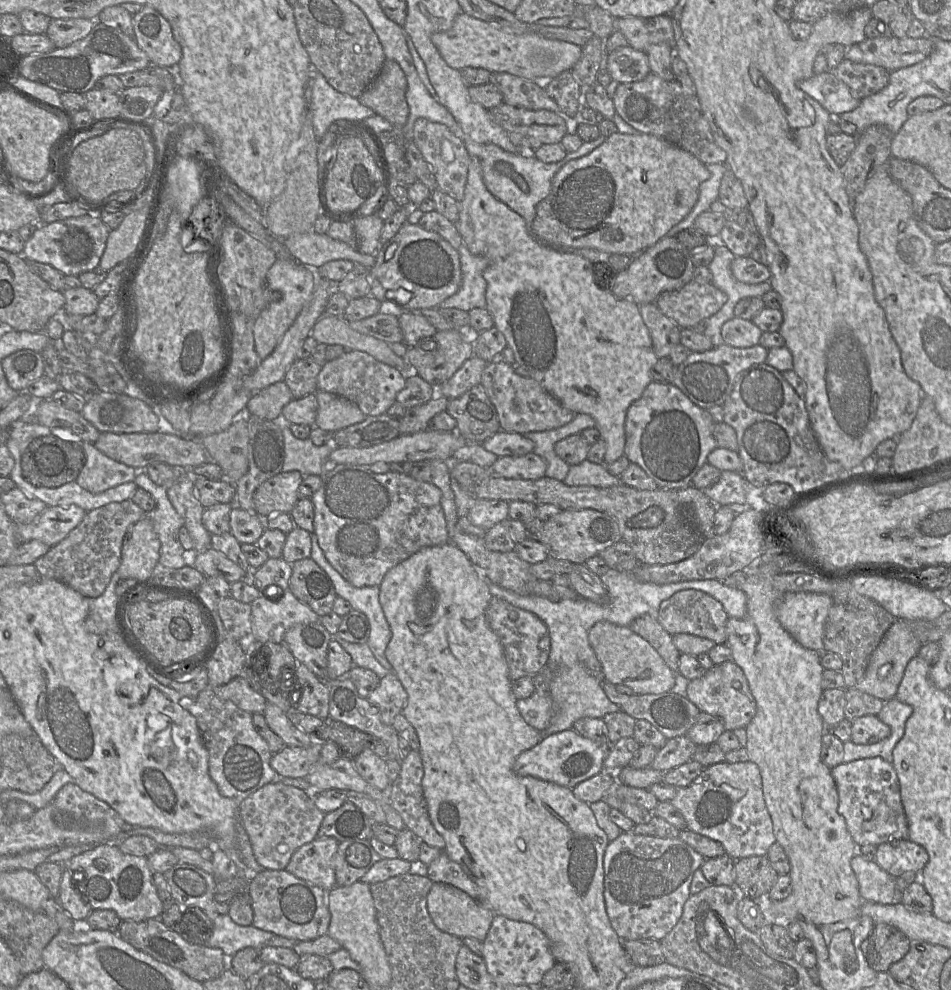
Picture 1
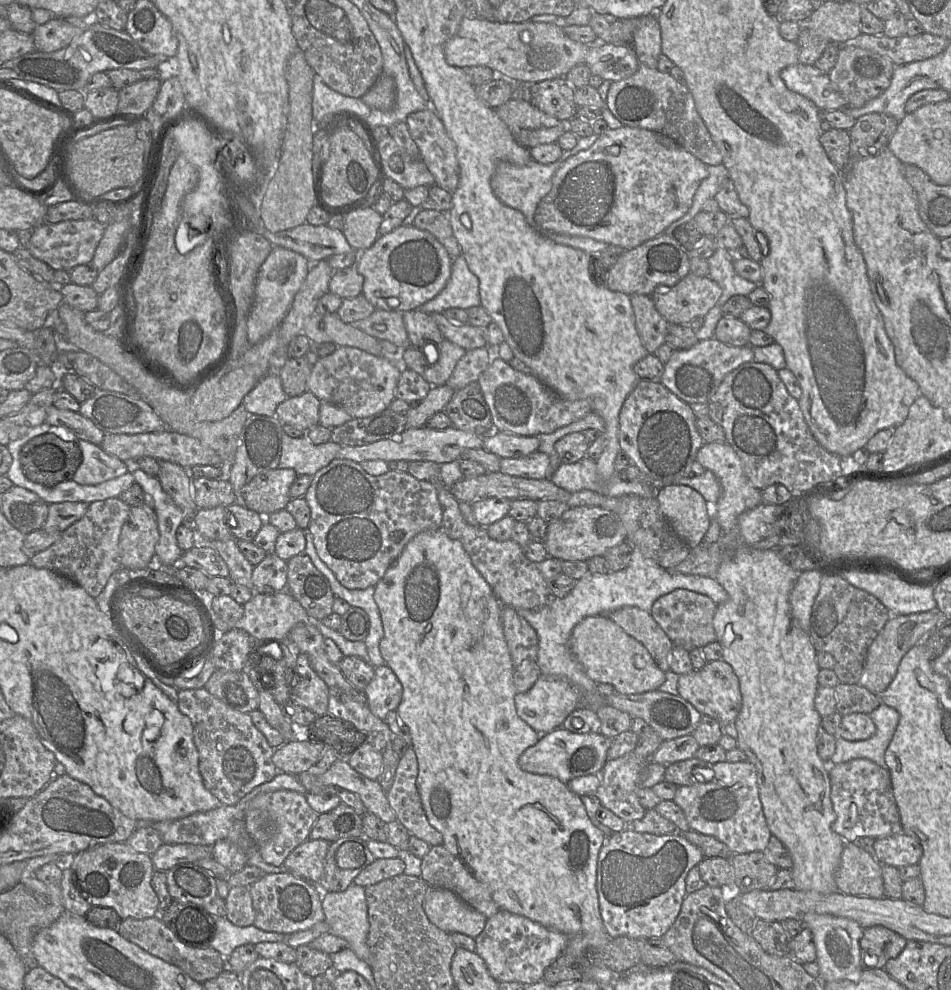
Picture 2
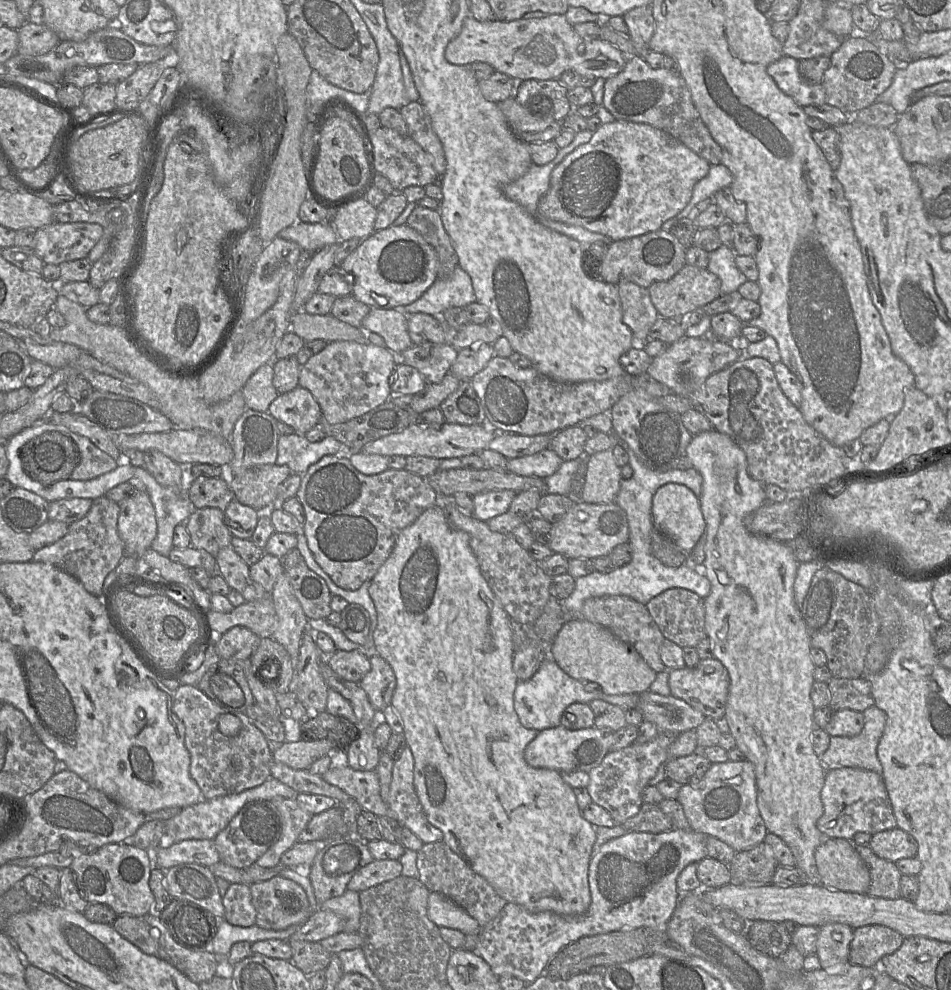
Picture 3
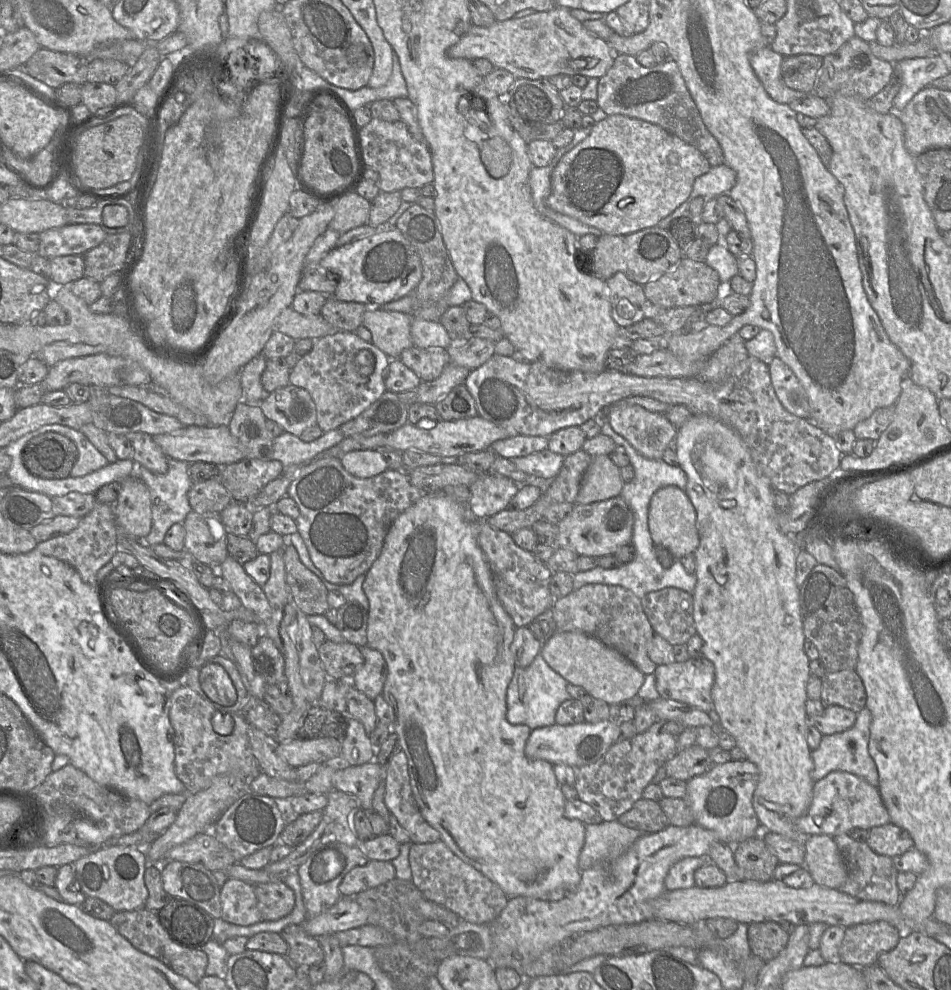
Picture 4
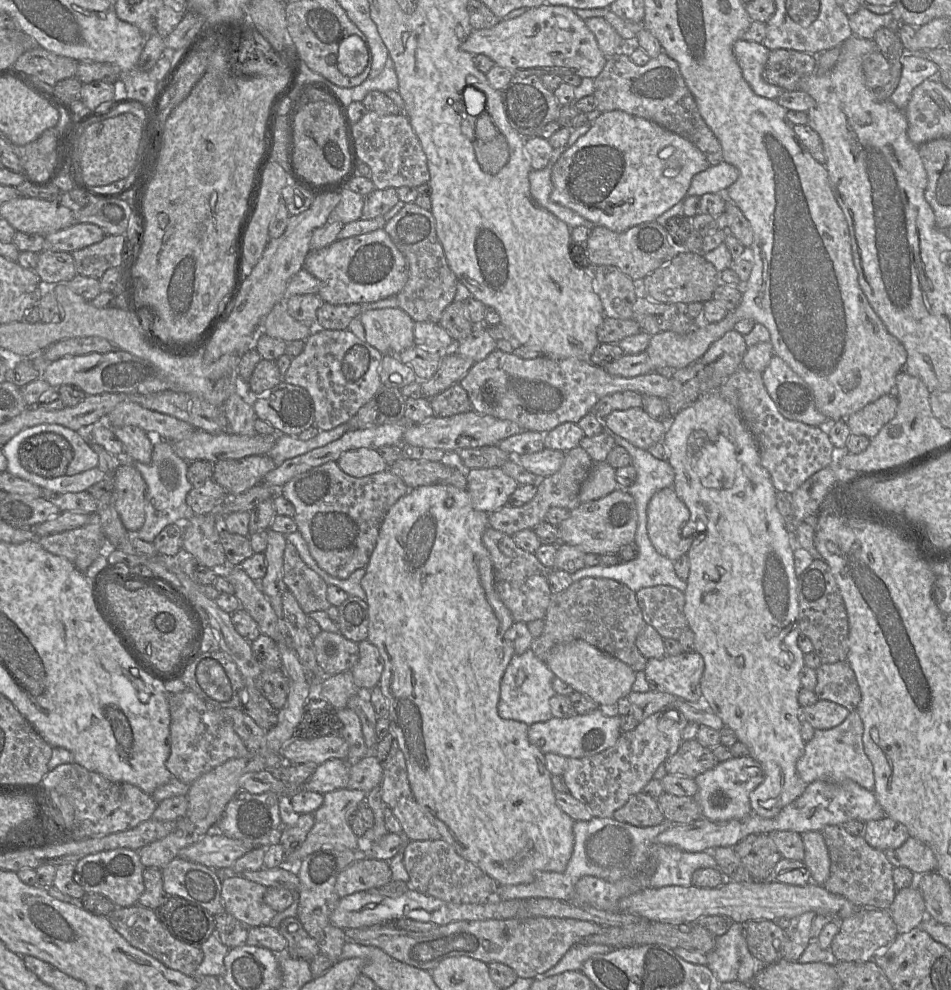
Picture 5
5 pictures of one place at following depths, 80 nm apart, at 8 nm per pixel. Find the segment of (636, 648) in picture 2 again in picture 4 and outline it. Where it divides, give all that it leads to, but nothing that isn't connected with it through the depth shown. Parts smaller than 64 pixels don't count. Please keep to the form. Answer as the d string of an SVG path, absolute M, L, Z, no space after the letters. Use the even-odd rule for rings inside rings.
M580 631L555 632L542 645L540 654L568 683L582 687L609 705L635 698L645 679L645 674L617 650Z

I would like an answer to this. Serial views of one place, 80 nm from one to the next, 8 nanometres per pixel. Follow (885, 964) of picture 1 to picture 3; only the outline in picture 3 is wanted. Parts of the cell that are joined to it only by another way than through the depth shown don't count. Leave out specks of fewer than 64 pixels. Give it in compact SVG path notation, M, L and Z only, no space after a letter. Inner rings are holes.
M868 925L854 929L848 962L853 965L878 968L884 956L897 951L904 937L897 931L881 925Z

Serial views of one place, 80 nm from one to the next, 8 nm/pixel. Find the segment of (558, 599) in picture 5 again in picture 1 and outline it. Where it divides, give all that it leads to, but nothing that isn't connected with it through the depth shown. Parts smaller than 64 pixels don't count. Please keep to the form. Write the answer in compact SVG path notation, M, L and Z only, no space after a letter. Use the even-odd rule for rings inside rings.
M643 614L635 618L629 627L650 643L674 673L678 672L681 652L675 646L672 635L662 627L657 619Z

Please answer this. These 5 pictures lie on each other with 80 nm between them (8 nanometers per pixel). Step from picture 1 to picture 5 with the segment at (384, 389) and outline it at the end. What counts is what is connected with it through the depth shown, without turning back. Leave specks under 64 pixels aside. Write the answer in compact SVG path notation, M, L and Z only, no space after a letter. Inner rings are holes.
M314 327L313 332L305 340L303 351L292 359L291 364L283 376L283 381L304 388L314 404L314 426L321 431L346 423L357 411L366 404L382 385L379 378L379 366L383 354L357 338L350 330L327 330Z

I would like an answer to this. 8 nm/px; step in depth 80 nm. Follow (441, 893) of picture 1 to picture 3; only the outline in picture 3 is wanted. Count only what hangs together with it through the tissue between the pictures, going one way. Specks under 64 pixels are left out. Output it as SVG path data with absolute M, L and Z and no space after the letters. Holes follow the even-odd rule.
M429 892L427 915L438 927L458 929L465 935L479 934L481 926L464 909L437 892Z

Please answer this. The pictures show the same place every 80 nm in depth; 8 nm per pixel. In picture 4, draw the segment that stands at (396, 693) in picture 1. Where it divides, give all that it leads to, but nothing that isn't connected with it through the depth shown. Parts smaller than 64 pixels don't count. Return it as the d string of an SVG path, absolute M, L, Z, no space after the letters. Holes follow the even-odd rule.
M363 646L360 649L364 663L350 678L350 682L373 701L383 693L388 667L380 651L369 646Z

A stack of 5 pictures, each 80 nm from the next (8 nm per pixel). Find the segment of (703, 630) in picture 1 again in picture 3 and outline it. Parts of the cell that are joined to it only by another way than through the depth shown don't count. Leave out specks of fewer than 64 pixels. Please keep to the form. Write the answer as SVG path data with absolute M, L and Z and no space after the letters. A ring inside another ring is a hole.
M670 588L653 597L645 606L664 637L682 648L696 647L702 639L708 637L705 631L704 598L693 591L685 588Z

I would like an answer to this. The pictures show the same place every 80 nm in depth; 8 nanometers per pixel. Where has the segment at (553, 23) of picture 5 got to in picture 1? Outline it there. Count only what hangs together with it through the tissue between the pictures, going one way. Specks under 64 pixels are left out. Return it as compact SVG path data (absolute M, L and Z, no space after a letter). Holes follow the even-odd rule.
M461 12L447 31L432 34L431 41L453 69L482 68L491 73L508 73L537 83L552 80L571 70L582 55L576 44L551 40L535 33L514 34ZM629 46L607 54L606 69L612 80L621 84L641 81L651 73L646 53Z

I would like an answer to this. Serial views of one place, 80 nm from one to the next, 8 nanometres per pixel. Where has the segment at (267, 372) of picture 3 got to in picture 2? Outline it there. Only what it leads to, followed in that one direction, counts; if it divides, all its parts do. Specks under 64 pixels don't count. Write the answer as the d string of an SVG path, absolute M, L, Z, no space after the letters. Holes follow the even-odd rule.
M267 373L245 395L243 405L247 412L263 416L276 416L277 406L289 396L284 392L279 374Z

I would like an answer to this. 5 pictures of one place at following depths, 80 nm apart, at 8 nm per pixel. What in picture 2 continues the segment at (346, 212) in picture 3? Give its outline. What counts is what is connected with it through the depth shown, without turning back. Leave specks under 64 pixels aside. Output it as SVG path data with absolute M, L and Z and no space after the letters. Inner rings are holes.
M370 206L355 210L344 216L342 232L355 250L370 248L379 234L382 216Z

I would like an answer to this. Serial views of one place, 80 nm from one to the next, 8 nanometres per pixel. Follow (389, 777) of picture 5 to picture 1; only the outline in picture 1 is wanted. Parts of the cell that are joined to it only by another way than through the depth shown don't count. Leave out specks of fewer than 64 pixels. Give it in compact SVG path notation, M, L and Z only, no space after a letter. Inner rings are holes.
M411 750L403 758L400 772L387 791L387 797L406 827L424 843L444 852L445 840L434 828L423 796L423 765L419 751Z

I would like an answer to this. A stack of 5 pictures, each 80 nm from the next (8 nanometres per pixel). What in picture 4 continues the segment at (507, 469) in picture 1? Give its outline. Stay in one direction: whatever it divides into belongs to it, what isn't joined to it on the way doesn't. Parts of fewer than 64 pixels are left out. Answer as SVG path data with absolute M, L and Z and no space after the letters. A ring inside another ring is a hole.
M549 449L511 459L518 469L537 478L554 479L559 473L564 456Z

